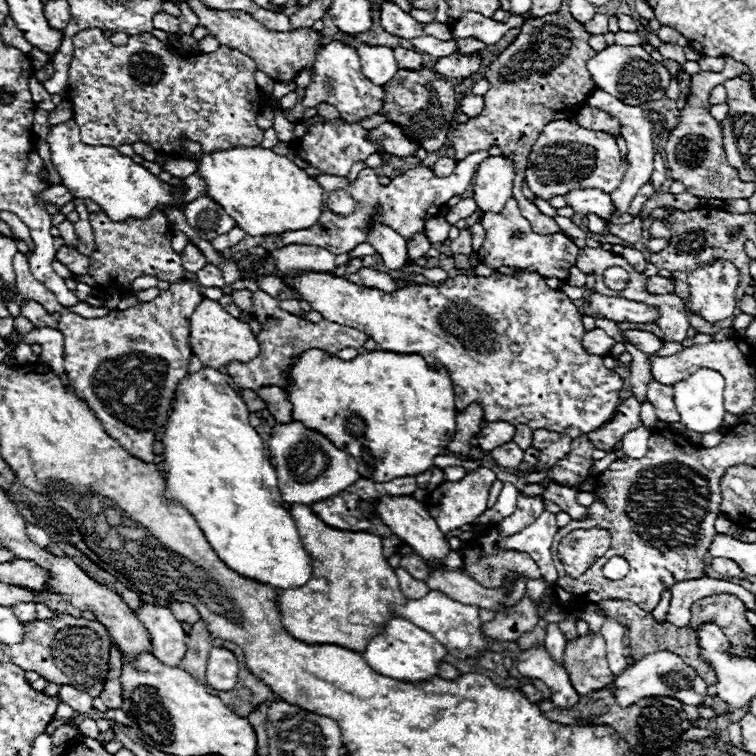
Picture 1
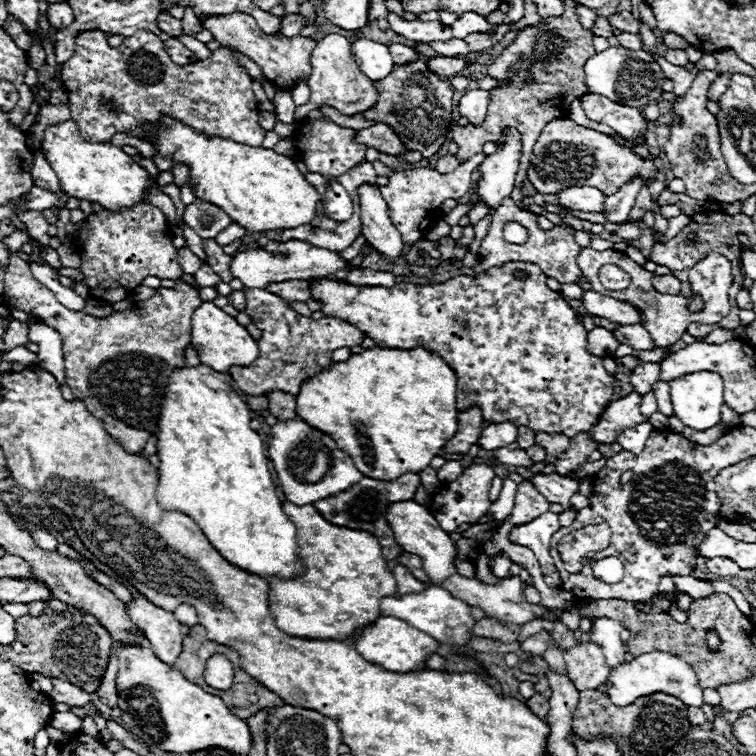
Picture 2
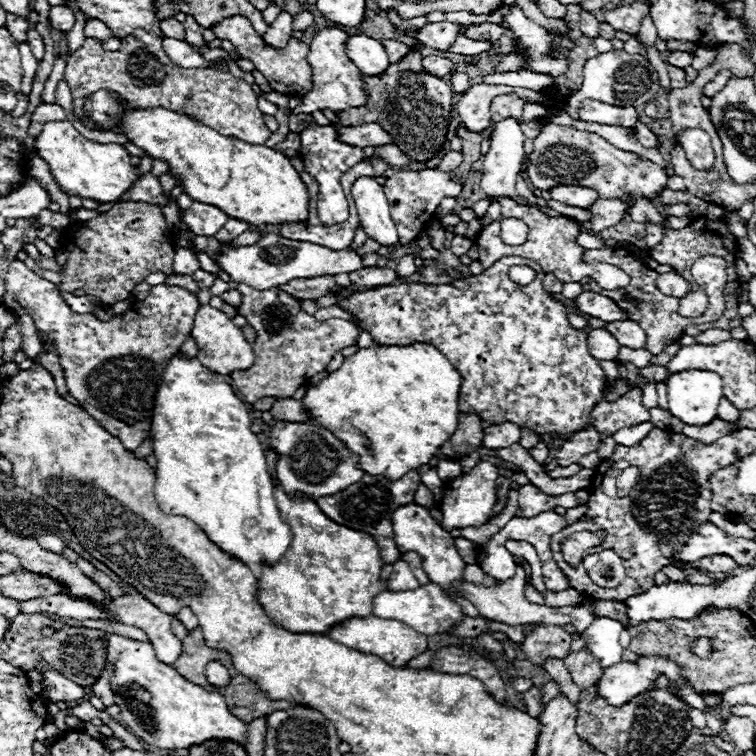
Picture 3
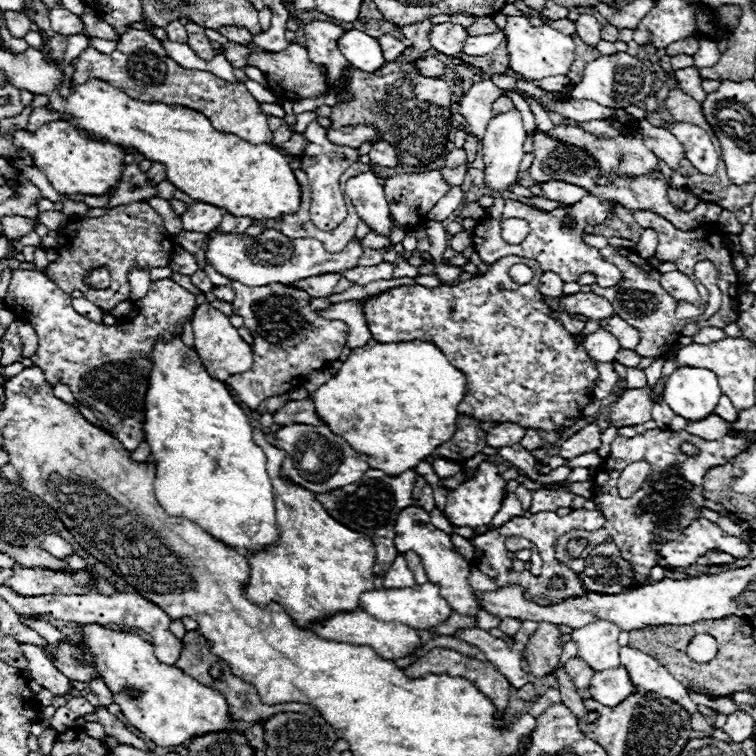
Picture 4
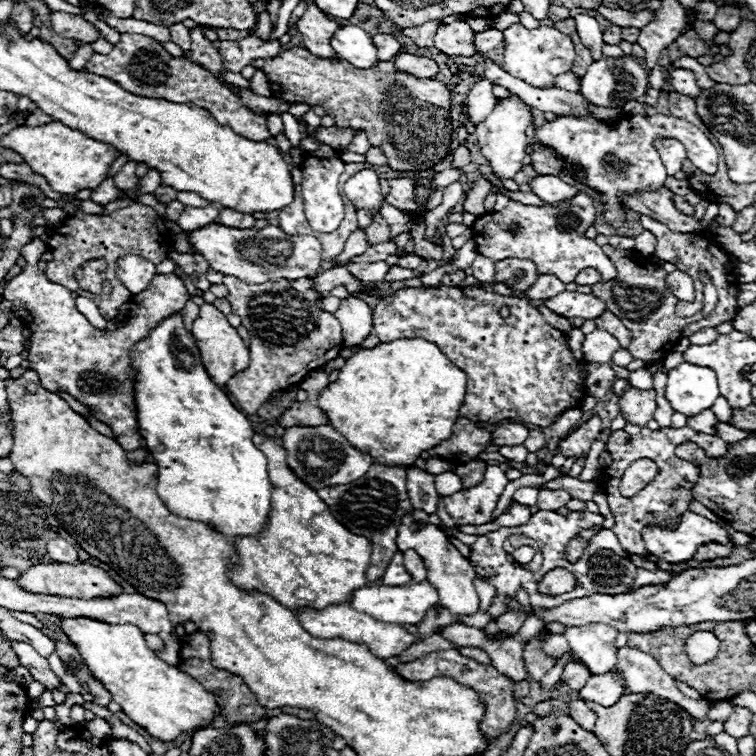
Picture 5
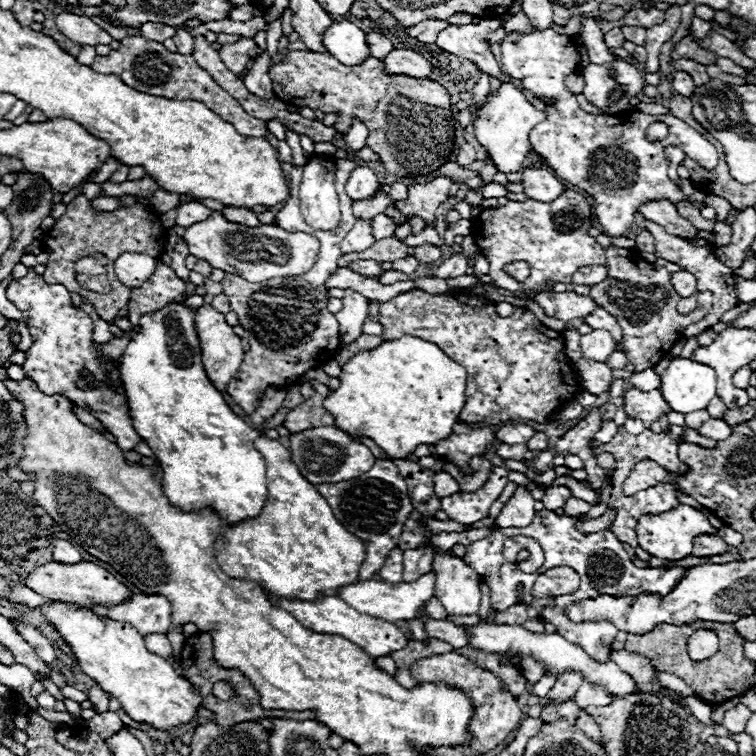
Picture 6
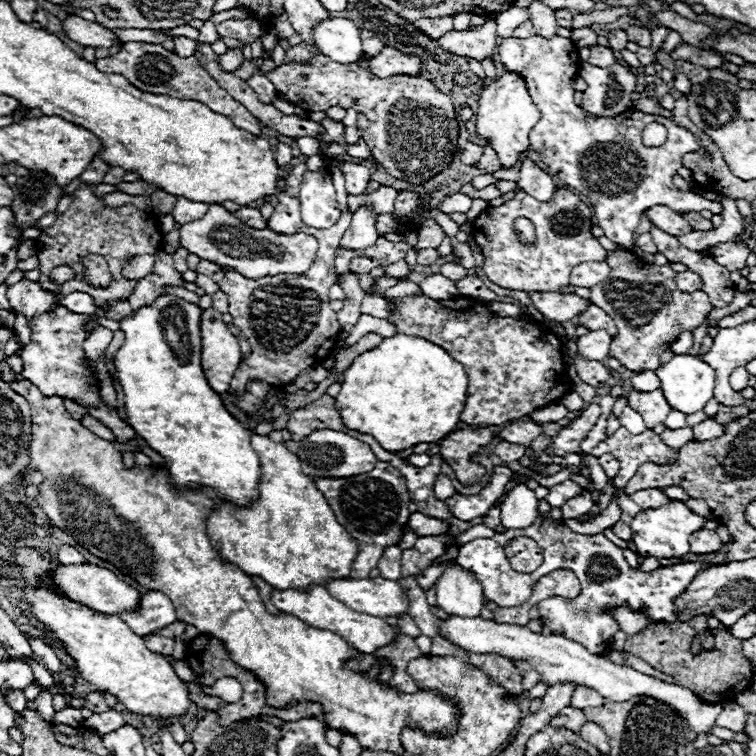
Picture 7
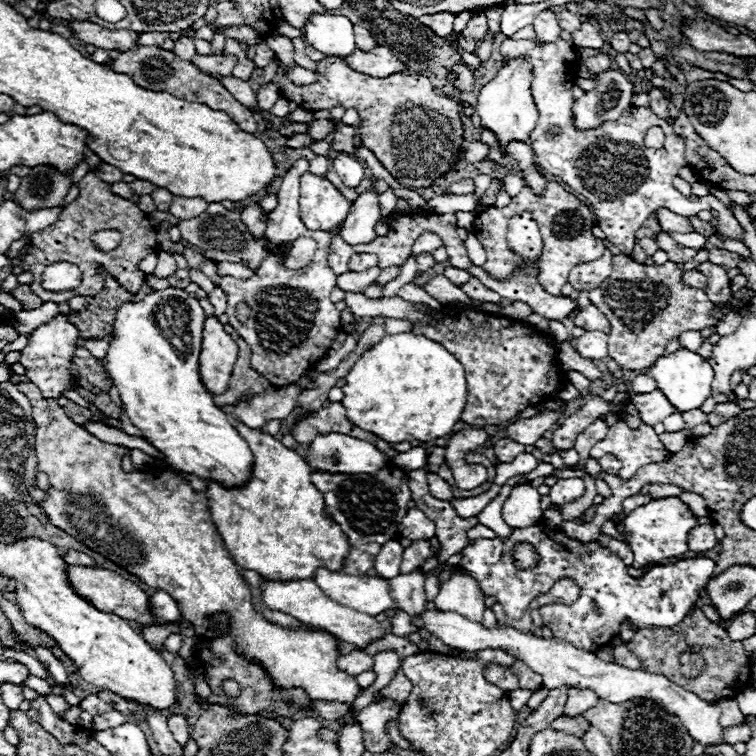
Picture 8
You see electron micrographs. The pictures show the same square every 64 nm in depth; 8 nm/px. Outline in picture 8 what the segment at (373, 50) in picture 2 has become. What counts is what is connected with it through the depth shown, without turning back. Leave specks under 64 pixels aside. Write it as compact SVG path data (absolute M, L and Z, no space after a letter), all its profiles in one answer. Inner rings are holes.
M312 14L306 26L306 42L326 56L346 58L356 50L354 24L344 16Z

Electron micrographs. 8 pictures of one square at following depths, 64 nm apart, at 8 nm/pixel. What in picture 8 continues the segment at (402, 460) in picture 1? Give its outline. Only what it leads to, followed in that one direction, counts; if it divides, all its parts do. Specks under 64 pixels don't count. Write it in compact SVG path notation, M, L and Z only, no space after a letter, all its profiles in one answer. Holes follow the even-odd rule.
M402 332L402 334L386 334L376 346L366 350L356 366L344 376L346 384L342 386L344 398L340 404L346 408L348 420L382 438L386 444L400 442L430 442L436 438L444 438L452 432L454 424L460 420L460 414L466 404L466 372L464 366L438 342L432 342L424 336Z

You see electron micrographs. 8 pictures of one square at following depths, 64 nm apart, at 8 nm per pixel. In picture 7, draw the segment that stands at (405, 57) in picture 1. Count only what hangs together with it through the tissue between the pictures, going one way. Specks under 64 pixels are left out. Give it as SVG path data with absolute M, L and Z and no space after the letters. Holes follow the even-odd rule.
M360 30L360 36L362 36L364 52L366 52L368 56L372 56L372 54L378 54L380 50L384 50L384 44L382 44L382 40L380 40L376 34L372 34L372 32L366 32L366 30Z

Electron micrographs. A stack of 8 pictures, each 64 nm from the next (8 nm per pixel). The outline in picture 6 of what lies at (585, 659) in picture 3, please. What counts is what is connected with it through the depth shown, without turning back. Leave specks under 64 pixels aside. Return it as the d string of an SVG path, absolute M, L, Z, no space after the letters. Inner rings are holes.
M568 670L568 674L562 674L558 678L558 682L554 684L554 688L548 692L548 700L550 702L566 702L570 700L576 690L580 688L580 684L584 682L584 676L576 674L574 670Z

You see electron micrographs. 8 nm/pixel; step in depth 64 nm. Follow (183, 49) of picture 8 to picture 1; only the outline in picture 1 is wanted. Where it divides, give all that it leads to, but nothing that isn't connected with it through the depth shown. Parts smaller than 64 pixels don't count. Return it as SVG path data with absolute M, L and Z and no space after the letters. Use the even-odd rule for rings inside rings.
M166 12L156 14L156 18L154 18L152 24L154 24L154 28L164 30L164 32L170 32L170 34L176 34L176 32L180 30L178 18L176 18L176 16L170 16L170 14L166 14Z

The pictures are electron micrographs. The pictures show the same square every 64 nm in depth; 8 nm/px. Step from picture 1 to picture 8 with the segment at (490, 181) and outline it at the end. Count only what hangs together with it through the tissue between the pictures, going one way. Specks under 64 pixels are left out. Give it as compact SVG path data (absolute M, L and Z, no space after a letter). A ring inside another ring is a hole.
M520 58L514 62L502 62L496 78L492 82L488 82L478 94L476 114L480 118L480 126L494 130L504 156L508 156L506 146L514 140L526 142L530 132L534 130L534 126L538 122L538 110L536 110L536 104L532 100L530 84L532 84L532 66L528 60Z

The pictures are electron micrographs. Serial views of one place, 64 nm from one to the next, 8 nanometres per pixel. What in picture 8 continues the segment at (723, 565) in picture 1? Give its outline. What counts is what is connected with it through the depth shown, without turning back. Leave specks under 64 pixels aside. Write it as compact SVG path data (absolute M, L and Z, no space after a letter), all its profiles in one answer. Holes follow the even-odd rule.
M698 524L696 528L692 528L692 532L688 534L688 548L692 552L706 552L718 546L718 538L714 536L712 526L702 526Z

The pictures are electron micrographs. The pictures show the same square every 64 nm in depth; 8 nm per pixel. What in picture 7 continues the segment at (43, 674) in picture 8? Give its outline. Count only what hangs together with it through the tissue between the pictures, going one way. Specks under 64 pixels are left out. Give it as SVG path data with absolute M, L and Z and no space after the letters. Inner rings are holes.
M28 662L30 664L30 668L32 668L32 672L34 672L34 678L36 678L36 682L38 684L42 684L44 688L54 688L54 678L52 678L52 674L42 666L42 664L38 664L38 662Z

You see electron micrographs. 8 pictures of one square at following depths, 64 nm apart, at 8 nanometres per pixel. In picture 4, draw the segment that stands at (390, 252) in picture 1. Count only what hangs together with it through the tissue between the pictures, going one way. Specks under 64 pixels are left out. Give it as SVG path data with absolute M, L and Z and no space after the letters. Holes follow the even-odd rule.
M364 172L350 178L346 182L346 196L352 200L358 216L372 232L388 238L392 236L388 202L384 196L384 188L374 172Z

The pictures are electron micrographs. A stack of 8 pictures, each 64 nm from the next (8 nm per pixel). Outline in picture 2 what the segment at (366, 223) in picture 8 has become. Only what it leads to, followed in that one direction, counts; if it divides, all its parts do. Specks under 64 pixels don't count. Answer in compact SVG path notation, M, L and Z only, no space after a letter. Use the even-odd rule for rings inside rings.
M290 240L290 242L270 242L260 250L246 250L238 252L232 258L232 274L238 278L246 288L266 288L268 282L284 282L284 280L308 280L308 278L322 278L332 276L340 268L346 268L348 262L340 260L336 252L326 248L318 248L306 242Z

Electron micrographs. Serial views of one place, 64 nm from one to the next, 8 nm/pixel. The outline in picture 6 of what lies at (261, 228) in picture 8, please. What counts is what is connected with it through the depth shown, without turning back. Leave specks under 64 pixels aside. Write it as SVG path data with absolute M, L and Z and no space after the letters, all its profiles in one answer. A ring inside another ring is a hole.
M224 208L222 214L224 214L224 218L234 218L234 222L242 224L242 226L260 226L258 216L246 208Z

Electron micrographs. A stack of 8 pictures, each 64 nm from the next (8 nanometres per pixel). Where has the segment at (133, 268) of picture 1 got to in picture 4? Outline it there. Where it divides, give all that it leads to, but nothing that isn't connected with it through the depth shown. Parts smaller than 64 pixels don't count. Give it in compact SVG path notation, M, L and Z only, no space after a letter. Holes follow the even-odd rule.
M132 202L112 208L100 218L72 218L62 230L58 230L56 242L58 260L48 264L48 276L66 292L72 294L80 290L90 302L96 302L104 312L110 312L116 304L130 298L128 274L130 268L160 268L170 266L170 256L174 250L172 234L164 228L160 214L146 202ZM106 266L112 282L106 290L92 290L84 284L84 276L90 270Z

